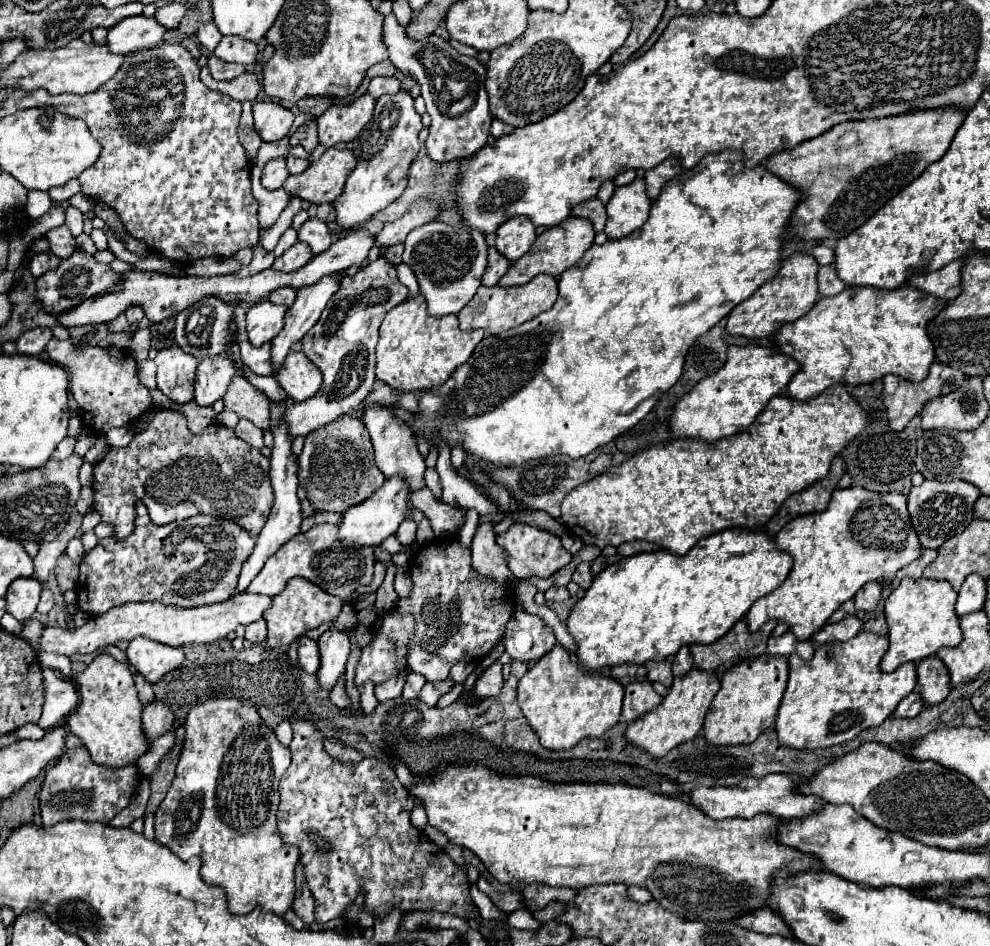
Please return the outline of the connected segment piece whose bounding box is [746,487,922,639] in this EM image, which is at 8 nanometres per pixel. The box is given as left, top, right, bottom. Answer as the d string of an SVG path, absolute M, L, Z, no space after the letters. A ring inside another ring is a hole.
M862 487L836 489L826 511L792 519L774 537L774 543L792 557L792 571L778 591L752 605L746 621L752 633L770 619L786 623L798 639L810 639L864 583L880 577L892 581L896 571L910 565L922 551L910 525L906 497L900 493L872 493Z

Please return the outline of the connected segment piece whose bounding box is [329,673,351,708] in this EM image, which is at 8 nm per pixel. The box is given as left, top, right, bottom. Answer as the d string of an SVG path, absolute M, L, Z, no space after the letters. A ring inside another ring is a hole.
M345 673L340 677L338 683L332 689L329 695L329 701L332 705L339 708L348 708L351 705L350 698L347 694L347 689L345 685Z

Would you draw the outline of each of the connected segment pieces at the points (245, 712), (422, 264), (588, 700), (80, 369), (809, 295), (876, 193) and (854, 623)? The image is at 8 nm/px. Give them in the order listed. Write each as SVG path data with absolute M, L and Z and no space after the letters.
M236 697L208 699L190 709L186 741L176 767L176 779L160 803L156 819L156 841L170 847L180 859L200 855L200 877L208 885L220 885L228 897L232 913L250 913L256 905L276 915L284 915L294 901L294 867L298 863L298 847L286 845L276 827L278 783L290 765L290 749L284 749L274 731L268 729L254 707L244 705Z
M440 221L426 223L408 233L404 241L402 263L412 267L420 293L426 299L428 313L450 315L460 313L460 309L470 301L476 289L482 285L482 275L488 265L488 243L486 237L466 225L448 225Z
M556 645L548 655L536 661L518 683L518 705L542 747L560 751L572 749L582 739L602 737L614 727L622 713L624 687L600 673L582 671L570 657L568 649Z
M50 339L46 351L54 363L68 367L70 393L78 401L84 423L90 429L106 433L112 427L122 427L134 421L140 413L144 413L150 407L150 393L138 379L138 367L132 355L116 347L76 349L72 341L58 341L58 339Z
M794 253L792 257L784 259L772 281L766 281L744 303L740 303L740 305L736 305L736 309L732 309L732 313L728 315L728 325L726 325L728 333L744 335L750 339L768 337L782 323L792 323L792 321L804 317L818 299L818 281L816 281L818 267L820 265L816 263L816 259L808 253Z
M930 109L930 111L912 111L906 115L894 115L884 119L868 119L868 121L848 121L834 125L828 133L820 137L808 139L794 149L774 153L766 159L764 167L786 181L790 187L802 193L802 199L792 211L788 223L788 235L802 241L822 241L822 239L842 239L860 225L864 225L874 211L878 211L884 203L888 203L894 195L898 195L908 183L912 183L930 163L938 161L958 127L962 125L966 113L956 109Z
M850 615L838 623L826 625L824 629L820 629L814 635L816 643L832 643L832 641L848 641L852 639L856 633L860 633L862 629L862 619L858 619L856 615Z

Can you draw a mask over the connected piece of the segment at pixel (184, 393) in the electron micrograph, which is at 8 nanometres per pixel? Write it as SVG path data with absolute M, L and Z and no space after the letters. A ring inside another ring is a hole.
M172 345L158 351L154 361L158 365L158 389L176 403L192 401L198 359Z

